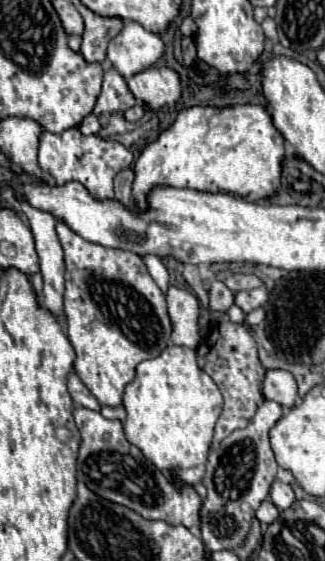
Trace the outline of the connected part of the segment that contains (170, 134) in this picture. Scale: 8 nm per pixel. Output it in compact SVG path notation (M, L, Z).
M261 104L229 108L193 106L181 110L177 120L155 142L145 146L137 158L133 168L133 202L139 210L147 210L147 194L155 186L235 194L249 198L249 202L269 200L279 190L279 166L283 166L285 158L283 146L285 138Z

